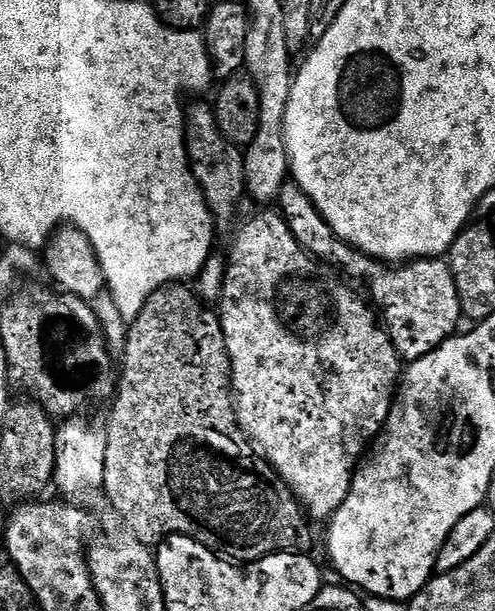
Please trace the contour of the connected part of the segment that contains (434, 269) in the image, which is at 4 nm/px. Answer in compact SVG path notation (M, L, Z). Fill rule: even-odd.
M292 182L286 183L282 188L280 204L280 215L301 248L310 254L316 253L316 248L333 248L332 267L342 277L352 281L358 289L366 288L369 291L368 299L379 309L385 332L402 361L412 362L431 354L458 331L457 323L462 323L463 320L461 298L453 272L444 259L426 258L414 260L404 266L390 266L358 252L333 233L328 222L317 213L317 207Z

